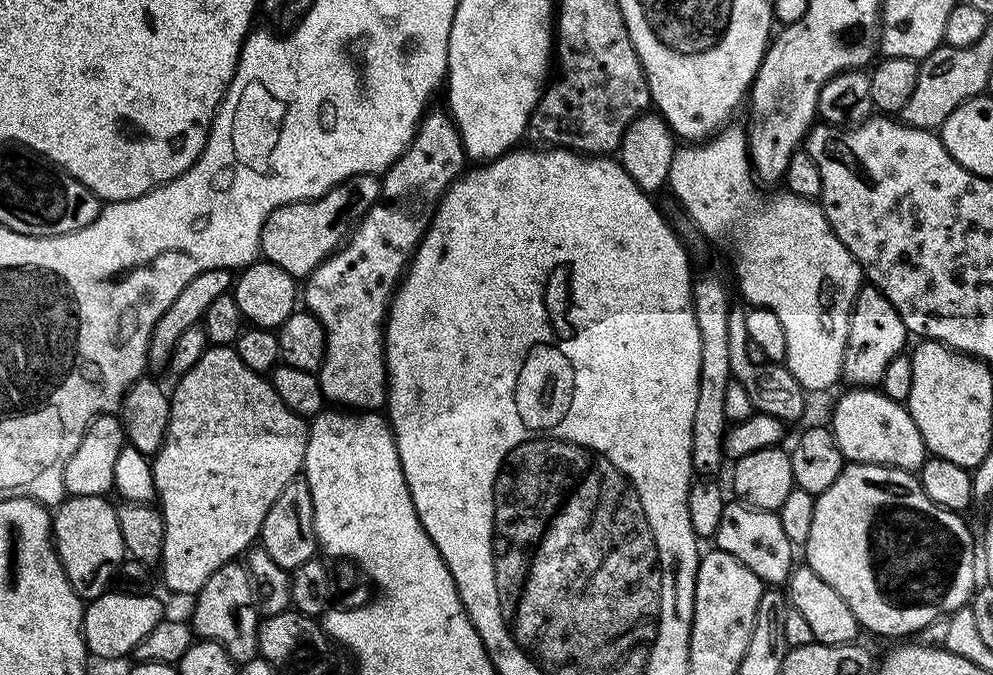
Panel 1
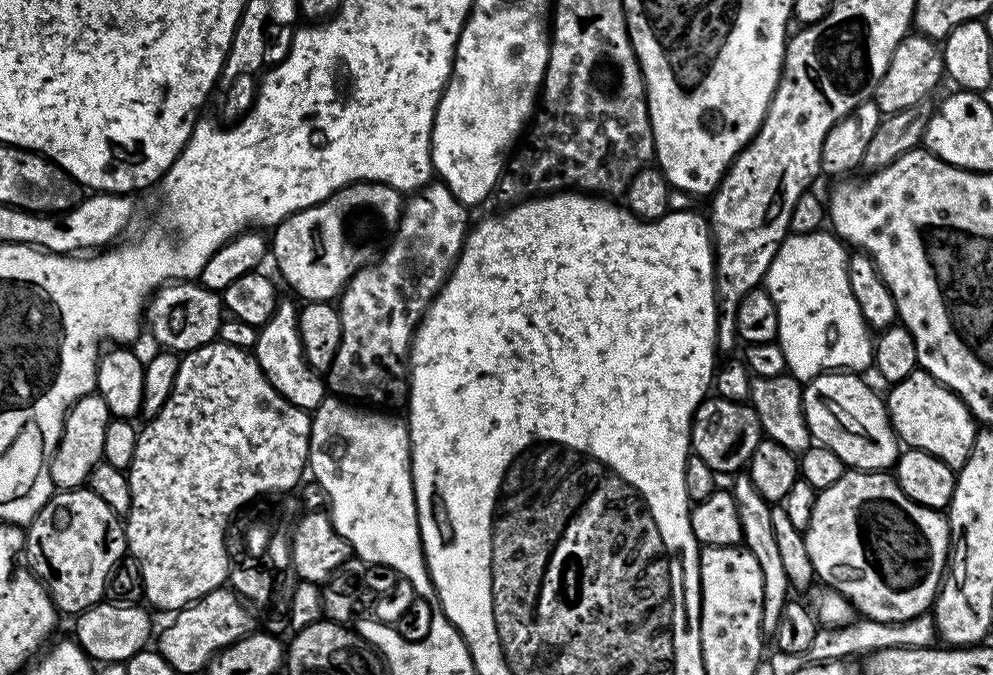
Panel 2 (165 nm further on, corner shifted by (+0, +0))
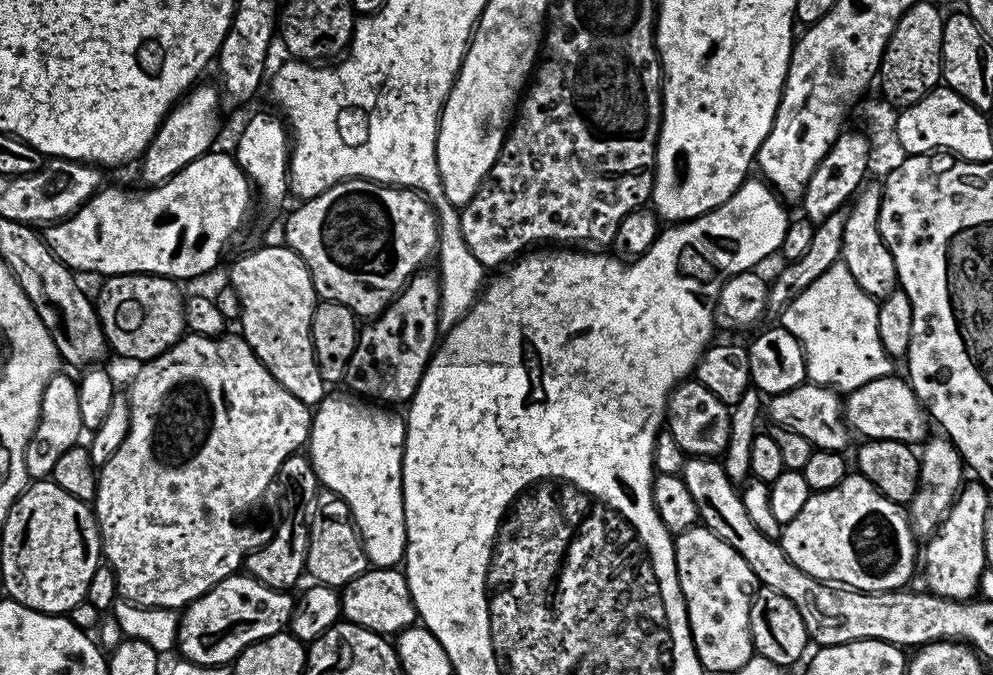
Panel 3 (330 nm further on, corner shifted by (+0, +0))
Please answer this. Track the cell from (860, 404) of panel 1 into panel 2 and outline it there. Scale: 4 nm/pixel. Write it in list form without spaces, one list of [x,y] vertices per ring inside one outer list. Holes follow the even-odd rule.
[[[842,371],[825,373],[807,381],[803,389],[804,420],[811,439],[817,445],[834,450],[849,469],[880,474],[897,463],[898,437],[892,431],[882,396],[860,379],[864,378]]]

